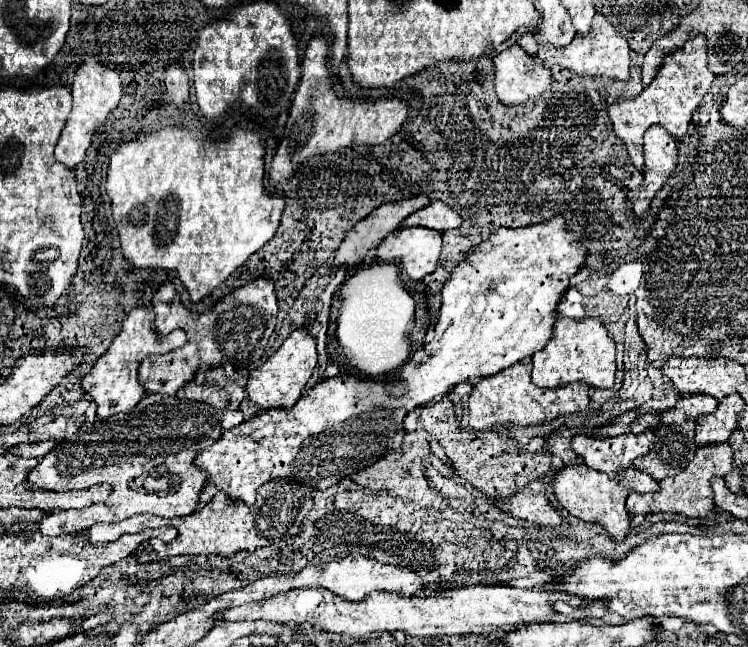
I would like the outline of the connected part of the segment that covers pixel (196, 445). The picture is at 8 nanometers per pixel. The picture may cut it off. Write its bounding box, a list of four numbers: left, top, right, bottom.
[28,394,224,536]

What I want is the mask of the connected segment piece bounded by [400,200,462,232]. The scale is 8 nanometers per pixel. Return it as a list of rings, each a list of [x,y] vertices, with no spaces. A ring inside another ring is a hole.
[[[442,200],[430,202],[426,208],[410,214],[400,228],[410,228],[410,226],[424,226],[432,228],[438,232],[446,232],[450,228],[460,228],[462,218],[458,212],[454,212],[450,206],[446,206]]]

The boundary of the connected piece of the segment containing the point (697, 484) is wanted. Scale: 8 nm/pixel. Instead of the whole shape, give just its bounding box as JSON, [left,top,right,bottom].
[626,442,732,516]

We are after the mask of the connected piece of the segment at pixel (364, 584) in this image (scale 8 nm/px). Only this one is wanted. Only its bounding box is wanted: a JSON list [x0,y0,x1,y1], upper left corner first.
[282,554,424,602]

